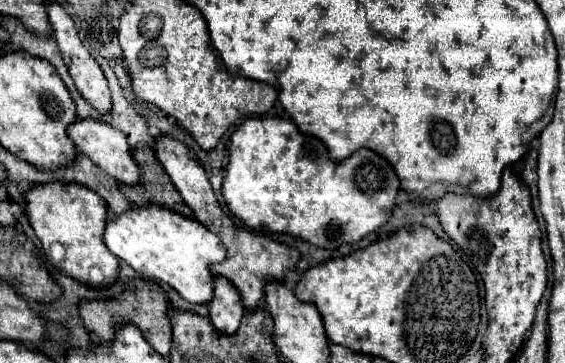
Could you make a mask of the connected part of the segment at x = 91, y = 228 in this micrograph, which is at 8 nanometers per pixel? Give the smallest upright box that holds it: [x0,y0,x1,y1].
[25,180,119,286]

